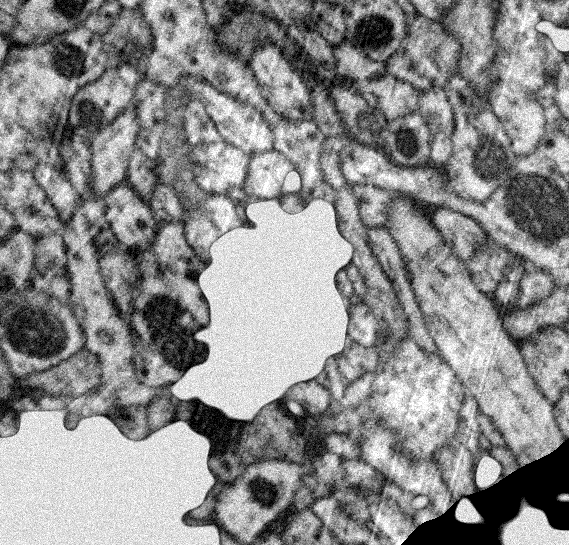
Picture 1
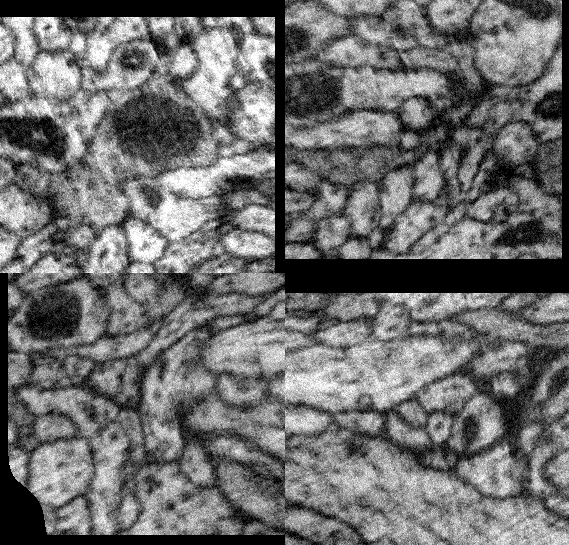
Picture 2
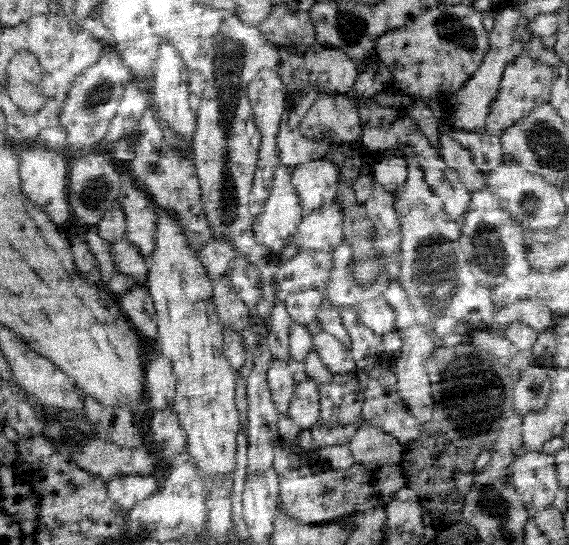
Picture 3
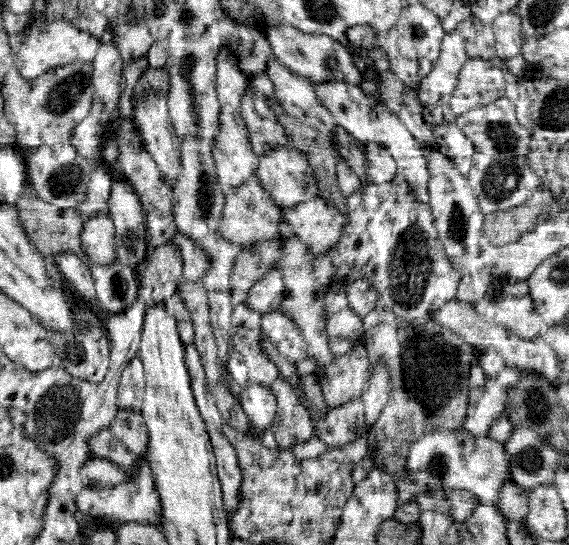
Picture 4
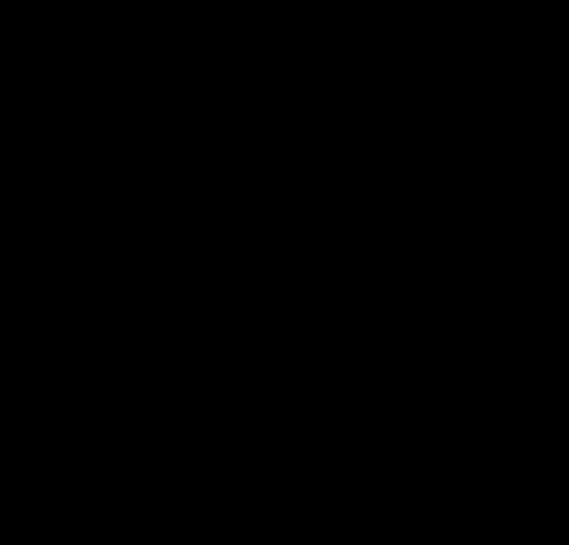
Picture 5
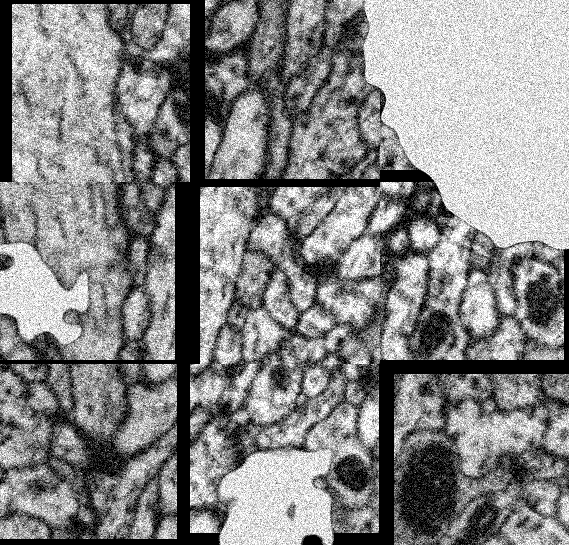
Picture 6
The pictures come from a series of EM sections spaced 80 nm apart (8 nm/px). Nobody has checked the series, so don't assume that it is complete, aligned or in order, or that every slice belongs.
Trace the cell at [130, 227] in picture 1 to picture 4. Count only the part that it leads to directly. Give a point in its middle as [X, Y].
[381, 168]

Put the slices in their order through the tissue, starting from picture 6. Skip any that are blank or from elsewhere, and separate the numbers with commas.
6, 2, 3, 4, 1

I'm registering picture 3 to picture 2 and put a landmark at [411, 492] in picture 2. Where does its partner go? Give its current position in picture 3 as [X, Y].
[62, 285]

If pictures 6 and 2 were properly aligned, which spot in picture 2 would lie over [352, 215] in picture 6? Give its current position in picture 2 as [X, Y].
[428, 209]

